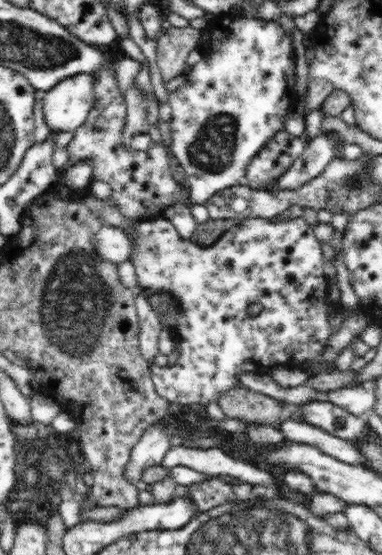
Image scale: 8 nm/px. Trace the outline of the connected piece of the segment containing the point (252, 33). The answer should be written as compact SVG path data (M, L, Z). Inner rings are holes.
M230 16L211 30L210 51L185 74L187 82L169 93L172 152L185 171L190 206L204 204L217 192L243 183L252 158L281 129L286 114L299 103L292 37L275 20Z

